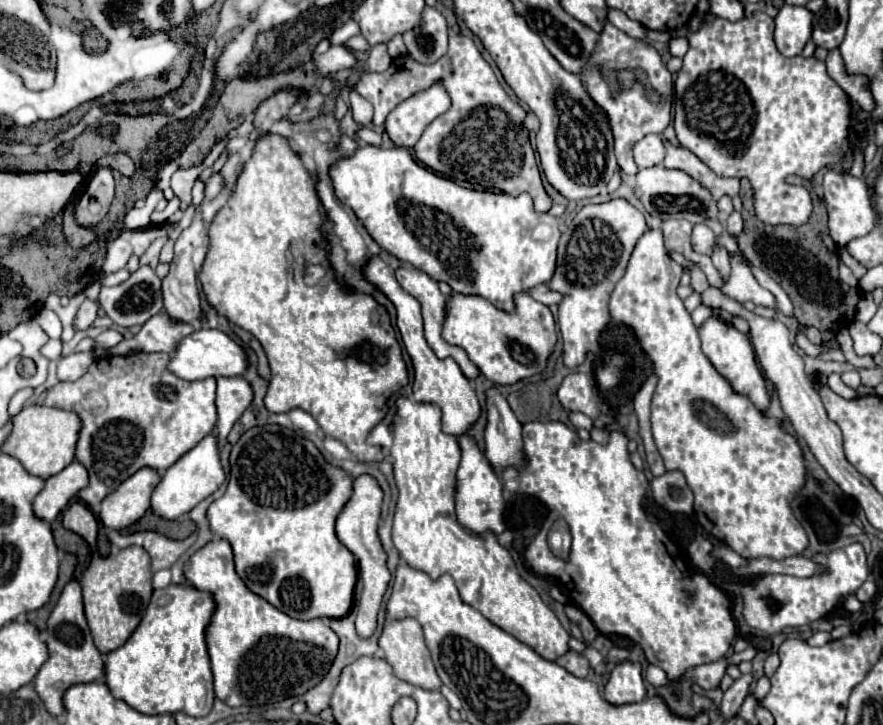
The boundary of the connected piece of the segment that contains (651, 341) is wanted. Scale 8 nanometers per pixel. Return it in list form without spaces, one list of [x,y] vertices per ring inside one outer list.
[[[648,228],[638,240],[626,274],[616,284],[610,298],[612,318],[616,322],[628,324],[636,332],[640,346],[652,360],[654,372],[658,374],[650,418],[654,444],[664,460],[666,470],[680,470],[686,474],[686,482],[694,492],[694,514],[702,528],[714,538],[722,540],[748,560],[784,560],[788,556],[800,556],[808,548],[808,536],[792,514],[792,500],[806,484],[802,448],[798,440],[784,430],[782,420],[766,416],[750,402],[750,398],[738,394],[700,350],[698,328],[676,294],[680,274],[682,266],[670,258],[670,252],[664,246],[662,230]]]

